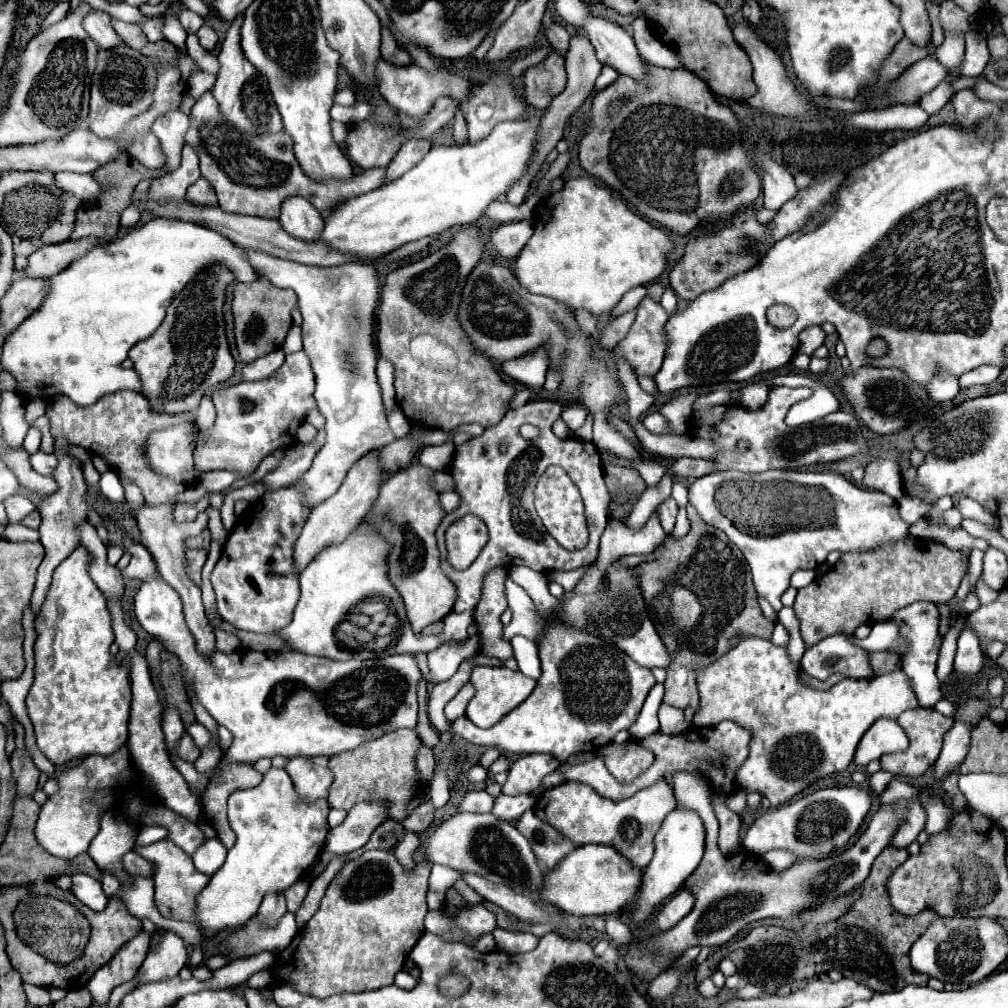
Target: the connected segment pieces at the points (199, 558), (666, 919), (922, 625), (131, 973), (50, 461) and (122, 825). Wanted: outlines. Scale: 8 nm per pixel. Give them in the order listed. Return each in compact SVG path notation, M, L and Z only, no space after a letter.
M187 550L185 560L187 560L187 576L197 586L201 586L201 568L203 568L203 564L207 560L207 552L203 552L203 550Z
M681 888L681 890L663 906L663 910L657 914L659 928L661 928L661 930L673 928L681 918L685 918L685 916L691 912L693 902L695 902L695 898L693 898L685 888Z
M917 602L913 606L897 610L891 616L891 620L895 620L899 624L899 632L909 640L909 652L903 656L901 668L911 680L911 686L913 686L913 690L917 694L917 700L919 700L919 706L933 708L941 700L941 686L939 686L939 680L935 676L935 664L937 664L939 642L941 642L941 636L937 632L937 628L939 628L939 610L937 610L935 604Z
M141 930L131 942L127 942L127 946L121 946L117 954L105 966L101 966L95 976L85 984L95 1006L105 1006L113 988L135 978L139 966L149 952L149 938L151 934Z
M35 452L35 454L31 454L31 466L33 466L33 470L35 472L39 472L39 474L51 474L51 470L55 470L55 466L57 466L57 458L53 456L53 454L45 454L45 452Z
M109 810L99 820L99 834L89 844L89 856L101 870L125 880L127 872L119 866L119 858L135 846L135 838L137 834L129 828L125 818Z

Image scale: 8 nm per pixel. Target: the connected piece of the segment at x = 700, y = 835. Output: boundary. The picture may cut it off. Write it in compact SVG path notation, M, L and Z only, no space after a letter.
M673 810L665 818L665 822L653 842L655 842L655 854L653 854L653 860L643 870L641 886L635 894L635 908L631 910L631 920L635 924L643 924L653 914L655 906L659 906L663 900L673 896L683 886L683 882L695 872L695 868L703 856L703 850L705 850L703 822L695 812Z

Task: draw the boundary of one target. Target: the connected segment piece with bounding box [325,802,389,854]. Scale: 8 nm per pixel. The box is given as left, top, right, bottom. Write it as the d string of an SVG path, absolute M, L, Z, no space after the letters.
M357 804L353 810L349 810L341 826L329 830L325 850L331 854L349 854L365 846L371 832L387 820L387 814L389 812L383 804Z

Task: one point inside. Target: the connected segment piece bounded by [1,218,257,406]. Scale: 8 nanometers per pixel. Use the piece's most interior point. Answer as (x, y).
(100, 306)

